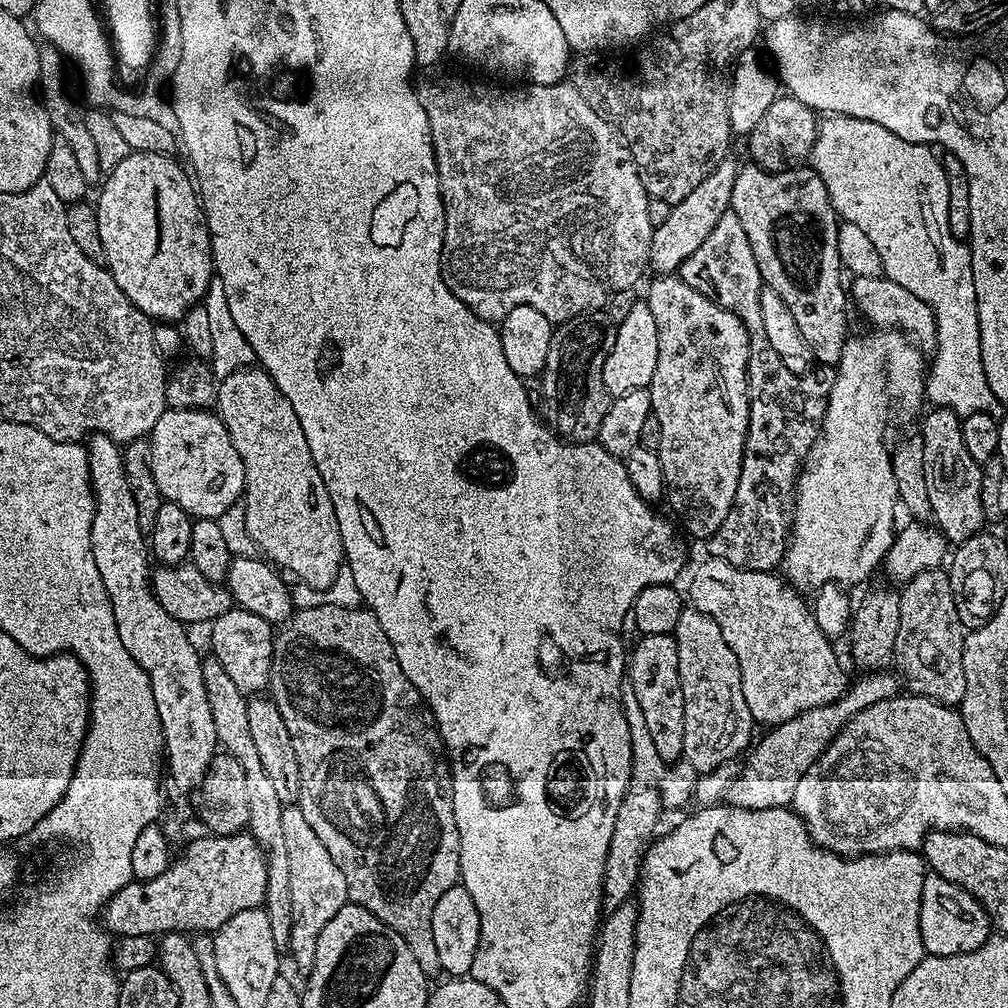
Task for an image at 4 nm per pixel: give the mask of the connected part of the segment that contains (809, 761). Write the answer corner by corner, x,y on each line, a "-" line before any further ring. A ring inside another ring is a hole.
865,671
857,680
855,677
849,683
848,691
833,704
799,712
796,719
769,727
765,731
768,733
761,738
760,745
758,740
755,747
747,753
749,756
744,768
742,764
736,777
730,782
727,803
733,808
746,810
789,807
794,798
794,790
798,790
798,781
802,779
802,774
806,774
806,770
814,766
816,759
828,749
828,743
840,733
842,726
846,726
846,722
850,722
850,718
854,718
858,710
866,710
866,706
874,706
874,702
889,700
897,695
896,684
898,685
897,677
891,671

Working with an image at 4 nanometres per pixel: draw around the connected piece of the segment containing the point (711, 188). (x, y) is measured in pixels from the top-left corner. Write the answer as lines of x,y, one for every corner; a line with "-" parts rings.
726,158
703,182
694,186
694,190
690,190
690,194
686,194
682,202
671,205
666,222
652,230
648,263
651,271
654,270
653,273
675,273
682,266
682,262
689,260
698,250
698,246
706,242
710,230
718,226
718,220
722,218
722,214
731,209
734,178
737,171
738,164
735,164
732,158

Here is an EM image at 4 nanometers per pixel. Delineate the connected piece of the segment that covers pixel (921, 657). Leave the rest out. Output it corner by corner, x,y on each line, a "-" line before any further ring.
931,568
903,585
894,668
899,679
908,683
911,695
925,696
949,706
962,702
966,694
966,674
962,670
965,635
947,571

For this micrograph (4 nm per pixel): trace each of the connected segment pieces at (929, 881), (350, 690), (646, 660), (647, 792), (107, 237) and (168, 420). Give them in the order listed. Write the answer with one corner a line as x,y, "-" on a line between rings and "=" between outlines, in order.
935,874
925,875
920,899
920,933
929,956
978,950
990,939
990,921
979,900
=
315,606
310,609
295,609
292,617
284,621
272,641
270,699
276,703
278,710
282,710
286,730
290,730
290,738
294,742
294,754
298,754
298,770
302,770
302,790
298,807
302,814
306,814
306,822
310,822
314,834
318,834
318,842
322,842
322,846
326,846
326,851
330,853
330,858
334,858
334,866
342,870
342,878
346,878
349,901
370,910
370,914
386,922
390,930
402,934
418,966
422,966
429,978
439,977
442,973
442,961
438,959
438,950
434,943
434,906
438,906
438,898
442,898
442,894
446,894
446,890
453,888
460,879
460,835
458,822
454,822
452,770
444,739
440,737
440,729
436,727
436,719
424,703
420,691
412,685
410,678
406,678
402,666
398,666
394,646
390,646
390,638
386,638
382,622
378,622
378,618
366,606
=
650,634
640,636
637,644
630,648
630,655
626,660
626,680
634,698
638,698
638,706
646,718
646,730
650,738
654,738
654,746
658,754
669,762
676,762
684,754
684,703
682,702
682,682
678,678
678,646
675,635
=
632,786
622,798
622,806
618,806
618,818
614,822
614,838
610,838
610,850
606,854
602,901
605,913
618,910
622,902
633,899
640,882
640,868
644,865
644,852
657,835
656,823
660,820
660,808
662,797
653,788
=
129,151
128,156
107,173
99,189
100,200
95,201
98,234
106,250
104,264
108,273
122,286
122,294
156,322
183,321
185,314
203,301
214,277
212,236
208,233
197,185
174,161
172,156
=
168,408
162,414
162,418
158,418
158,422
154,422
150,439
148,440
148,465
154,474
154,482
158,482
158,490
164,496
165,501
170,504
182,506
182,510
186,510
186,514
198,520
220,520
231,510
237,507
238,501
244,494
244,467
242,466
242,458
238,458
238,450
234,450
234,442
230,442
230,434
226,430
226,426
220,421
219,415
215,411
205,410
202,408

